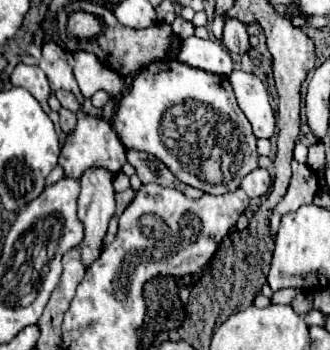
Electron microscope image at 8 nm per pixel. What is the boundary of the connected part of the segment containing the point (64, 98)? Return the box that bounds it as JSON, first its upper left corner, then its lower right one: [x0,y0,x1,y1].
[55,89,81,113]

